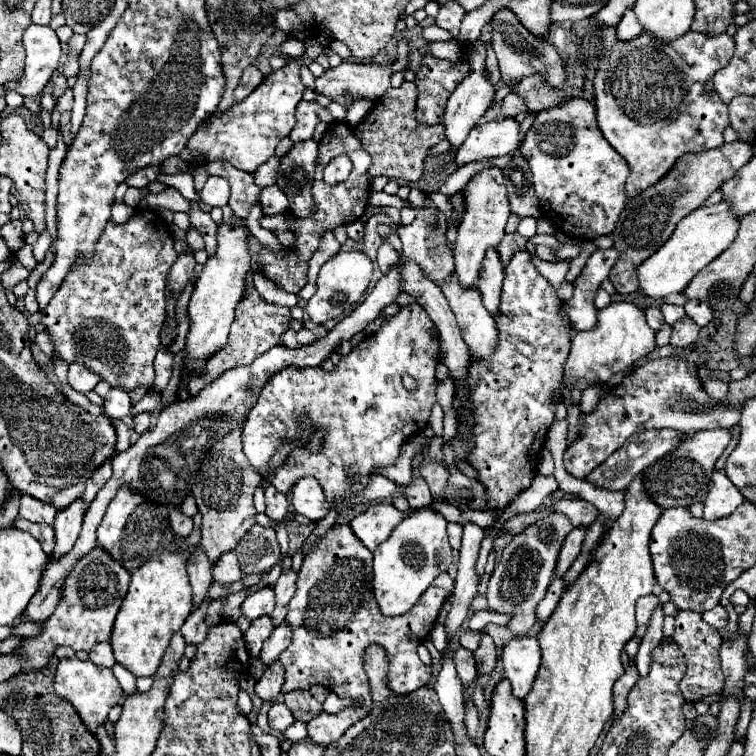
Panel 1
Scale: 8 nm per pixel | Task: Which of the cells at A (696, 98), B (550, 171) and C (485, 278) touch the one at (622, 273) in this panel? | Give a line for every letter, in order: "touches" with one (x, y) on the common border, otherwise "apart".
A: touches (674, 165)
B: touches (619, 216)
C: apart

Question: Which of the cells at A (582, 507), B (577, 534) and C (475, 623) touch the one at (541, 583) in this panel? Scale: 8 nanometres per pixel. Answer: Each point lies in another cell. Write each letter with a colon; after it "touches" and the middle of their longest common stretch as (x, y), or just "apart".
A: touches (565, 515)
B: touches (559, 551)
C: touches (502, 614)

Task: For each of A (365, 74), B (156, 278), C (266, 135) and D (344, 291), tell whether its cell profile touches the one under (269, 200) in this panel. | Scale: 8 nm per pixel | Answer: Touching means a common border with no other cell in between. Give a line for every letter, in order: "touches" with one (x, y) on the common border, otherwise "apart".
A: apart
B: apart
C: apart
D: apart

